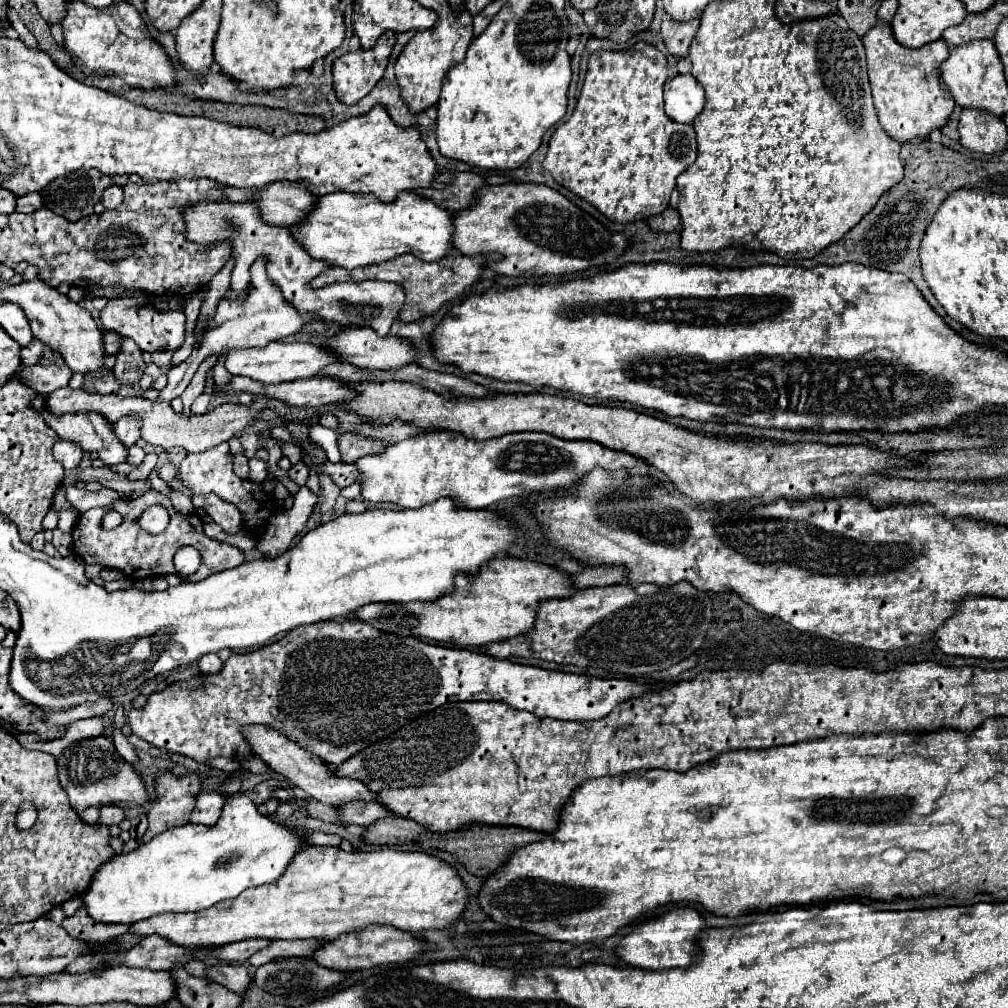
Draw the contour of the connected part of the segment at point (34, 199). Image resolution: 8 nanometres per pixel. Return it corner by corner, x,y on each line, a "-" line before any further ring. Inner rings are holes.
33,192
33,194
27,194
27,196
21,196
17,200
17,212
25,212
25,214
31,214
35,212
37,208
43,208
43,196

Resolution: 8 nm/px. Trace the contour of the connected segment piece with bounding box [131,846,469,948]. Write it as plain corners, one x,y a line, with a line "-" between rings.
313,846
297,854
281,880
273,884
263,884
241,892
233,900
223,900
205,912
179,912
179,914
157,914
149,920
135,922
131,926
133,934
149,936
159,934
169,938
173,944
187,948
223,946
247,938
267,938
267,940
297,940
297,938
319,938
337,940
337,936
367,928
371,924
389,924
411,934
425,930
443,930
459,922
469,902
469,890
465,888
455,866
427,852
399,852
399,850
375,850
375,852
345,852
333,846

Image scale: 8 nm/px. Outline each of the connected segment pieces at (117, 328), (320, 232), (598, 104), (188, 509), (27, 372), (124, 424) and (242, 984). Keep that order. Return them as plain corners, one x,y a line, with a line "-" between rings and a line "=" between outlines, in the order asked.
109,300
109,304
101,310
101,324
105,330
113,330
121,336
135,340
135,344
145,352
175,352
185,342
185,326
187,316
179,310
155,312
147,304
139,306
135,300
=
333,192
321,196
309,218
301,226
291,228
291,232
313,258
325,260
331,266
357,268
379,264
405,252
427,262
441,260
455,250
453,220
455,214
437,208
437,204
415,192
401,192
395,202
381,202
377,196
=
653,44
593,52
575,110
549,140
543,166
557,184
593,204
609,220
631,222
661,214
675,178
697,158
693,126
671,120
663,110
667,68
665,54
=
177,490
171,492
171,502
173,502
173,508
181,510
183,514
193,514
195,512
195,508
191,504
191,498
185,496
185,494
181,494
181,492
177,492
=
57,364
23,366
17,370
17,374
41,396
47,396
57,388
69,386
69,380
73,376
73,372
65,364
61,364
61,366
57,366
=
119,420
117,424
113,424
113,432
115,432
115,436
129,448
129,446
133,446
139,438
139,422
137,420
=
233,964
209,966
207,976
209,976
209,980
233,990
239,996
243,996
249,990
249,984
251,984
247,968
241,966
241,964
237,964
237,966
233,966

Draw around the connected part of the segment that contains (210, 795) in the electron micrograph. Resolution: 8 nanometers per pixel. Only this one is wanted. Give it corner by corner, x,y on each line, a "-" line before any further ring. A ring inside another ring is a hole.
210,790
202,792
196,800
196,805
191,813
189,822
205,824
205,826
215,824
219,814
221,814
223,804
225,804
225,800
217,792

